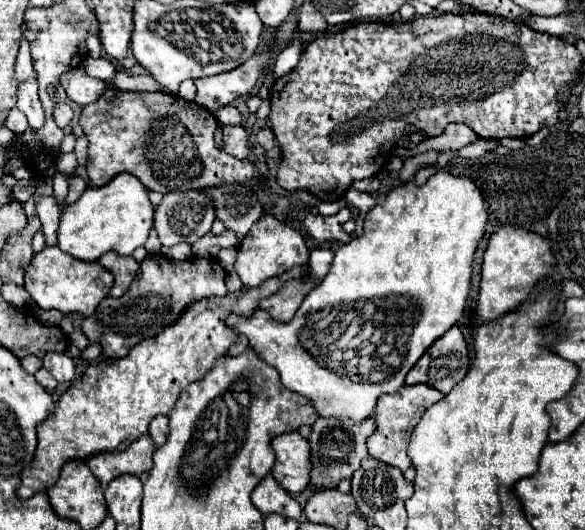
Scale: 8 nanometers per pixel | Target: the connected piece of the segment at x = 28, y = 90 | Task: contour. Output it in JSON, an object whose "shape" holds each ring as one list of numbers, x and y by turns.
{"shape":[[27,78,17,88,17,108,27,116,31,128,41,128,45,122,41,100,37,96,37,80]]}

